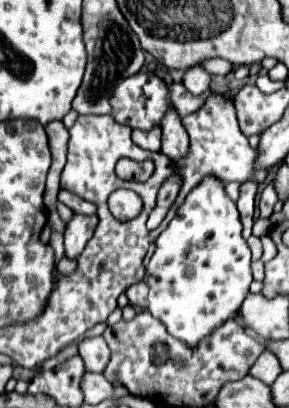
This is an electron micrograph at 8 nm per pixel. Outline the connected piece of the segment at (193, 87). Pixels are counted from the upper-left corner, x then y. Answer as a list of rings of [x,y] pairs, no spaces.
[[[199,64],[199,66],[191,66],[191,68],[183,74],[181,82],[183,82],[183,86],[185,86],[191,94],[199,96],[201,92],[205,92],[205,90],[209,88],[209,84],[211,84],[211,74],[209,74],[201,64]]]

